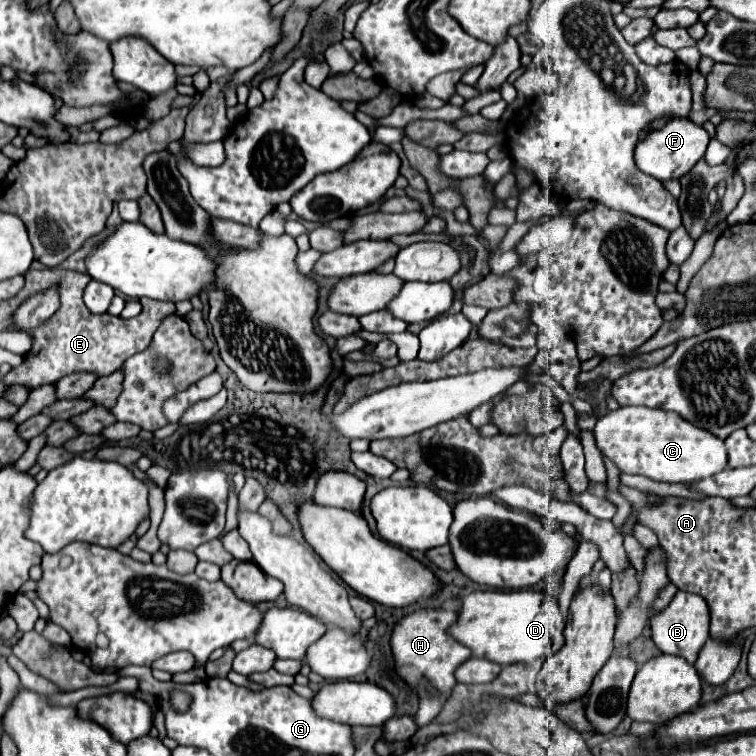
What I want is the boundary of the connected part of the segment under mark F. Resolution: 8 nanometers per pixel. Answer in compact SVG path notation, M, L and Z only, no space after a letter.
M656 119L650 125L650 131L642 133L642 139L636 145L634 159L646 175L652 175L660 181L680 179L704 157L708 141L710 135L690 119Z

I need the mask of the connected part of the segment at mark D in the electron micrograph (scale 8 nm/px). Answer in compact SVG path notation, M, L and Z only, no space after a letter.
M474 591L462 597L454 635L458 635L476 657L486 657L500 665L532 663L564 647L564 619L558 603L542 591Z

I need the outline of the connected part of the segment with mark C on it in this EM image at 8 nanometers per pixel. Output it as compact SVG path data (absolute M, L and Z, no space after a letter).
M644 405L618 407L596 421L594 437L598 449L622 473L636 473L654 481L690 483L726 469L724 441L692 423L686 423L686 419L674 411L652 409Z

